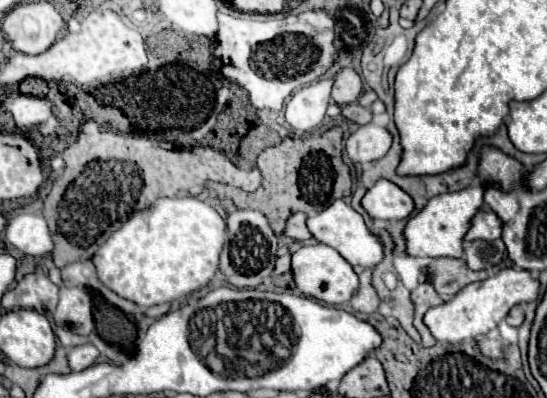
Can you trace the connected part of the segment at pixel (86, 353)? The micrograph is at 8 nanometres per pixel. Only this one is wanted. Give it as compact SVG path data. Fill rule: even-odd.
M78 345L68 351L68 365L72 371L84 371L98 359L98 349L94 345Z

